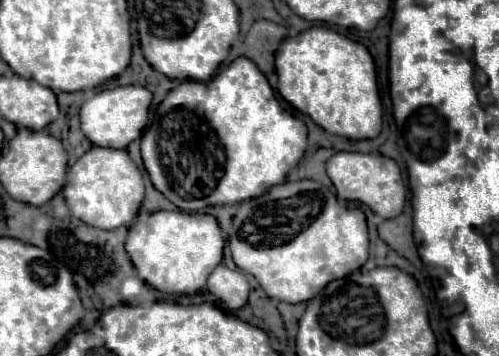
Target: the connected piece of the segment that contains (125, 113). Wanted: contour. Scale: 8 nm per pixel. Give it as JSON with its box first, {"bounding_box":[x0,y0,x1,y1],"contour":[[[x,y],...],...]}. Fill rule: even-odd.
{"bounding_box":[81,85,151,149],"contour":[[[125,85],[99,91],[93,97],[89,97],[81,107],[81,131],[93,145],[125,149],[131,141],[141,137],[149,119],[151,97],[151,91],[139,85]]]}

